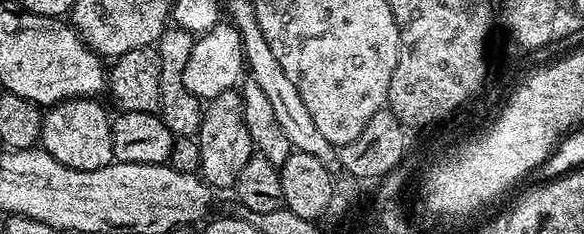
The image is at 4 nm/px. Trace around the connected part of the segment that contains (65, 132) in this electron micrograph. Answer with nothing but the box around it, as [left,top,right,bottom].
[41,97,114,171]

